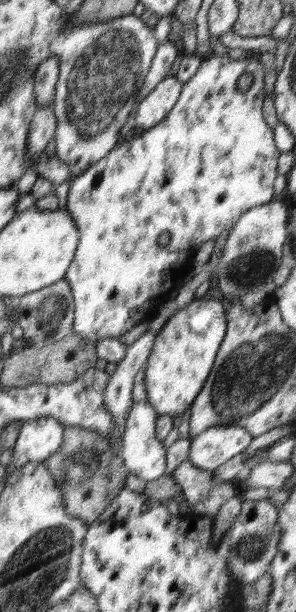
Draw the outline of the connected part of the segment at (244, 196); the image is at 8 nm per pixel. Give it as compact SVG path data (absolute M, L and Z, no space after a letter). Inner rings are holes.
M225 53L222 56L208 54L203 57L199 69L191 76L191 79L182 85L182 90L176 104L171 108L167 117L163 118L157 125L151 129L145 129L139 136L134 136L123 145L114 147L103 159L100 159L93 166L89 167L82 175L75 178L69 185L67 193L68 210L75 218L79 234L78 246L72 262L69 264L64 278L69 282L69 287L73 292L73 301L75 304L74 324L72 331L86 337L91 342L97 342L103 338L121 338L132 327L141 323L144 317L152 318L163 302L171 297L171 291L179 284L186 275L191 273L193 259L197 255L203 241L216 239L221 231L230 231L236 224L236 221L248 209L258 205L269 203L275 199L273 193L273 183L277 177L279 149L274 142L274 130L271 129L265 121L262 107L265 98L264 89L265 67L259 62L256 56L244 59L231 59ZM241 75L253 75L252 85L249 85L245 91L236 88L236 83L241 79ZM169 233L169 243L159 245L159 235Z

